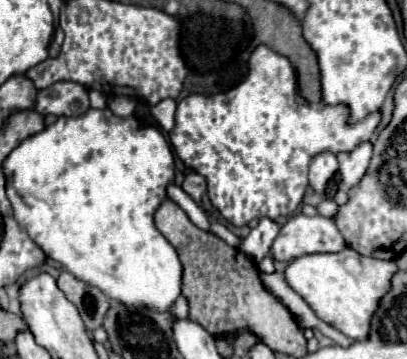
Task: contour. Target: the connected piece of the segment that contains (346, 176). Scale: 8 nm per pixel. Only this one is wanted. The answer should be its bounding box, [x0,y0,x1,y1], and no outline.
[337,143,373,187]

